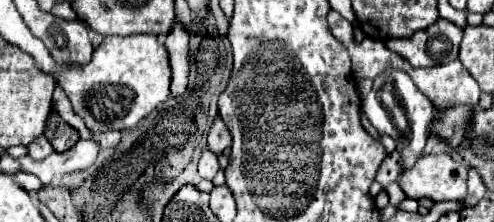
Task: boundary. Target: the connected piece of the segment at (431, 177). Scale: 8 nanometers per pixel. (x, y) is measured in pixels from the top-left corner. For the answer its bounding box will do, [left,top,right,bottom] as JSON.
[398,152,468,200]

